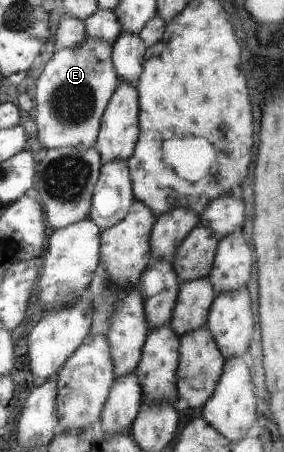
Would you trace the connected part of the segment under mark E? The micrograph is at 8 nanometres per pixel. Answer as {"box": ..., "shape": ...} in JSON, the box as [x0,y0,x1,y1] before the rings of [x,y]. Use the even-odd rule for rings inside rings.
{"box":[33,37,118,149],"shape":[[[85,37],[74,49],[54,52],[43,67],[33,93],[37,139],[47,149],[92,149],[101,129],[103,113],[118,82],[113,45],[104,39]]]}

